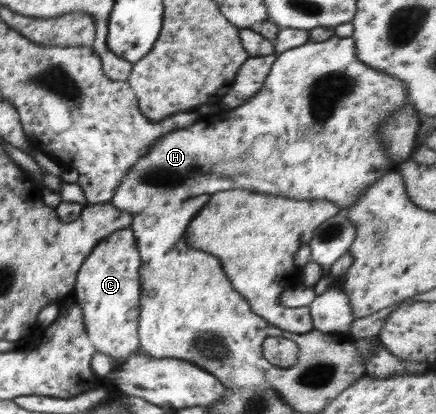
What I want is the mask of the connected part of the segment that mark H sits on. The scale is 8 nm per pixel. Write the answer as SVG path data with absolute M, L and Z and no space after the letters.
M331 36L327 41L307 42L299 47L285 51L277 56L269 75L265 78L261 89L247 102L235 109L219 109L212 115L198 118L190 127L175 130L164 135L149 151L147 155L139 158L139 161L126 173L123 181L118 184L117 191L110 202L119 211L128 211L132 215L145 209L161 207L166 203L180 202L204 193L215 194L227 190L247 189L257 193L281 195L291 199L315 200L325 199L338 205L340 209L348 209L353 205L362 193L368 190L378 179L391 172L397 172L401 163L394 162L386 152L386 147L379 135L379 128L387 122L387 118L396 113L400 107L408 105L408 89L397 78L373 67L365 67L355 55L354 39L349 37Z

